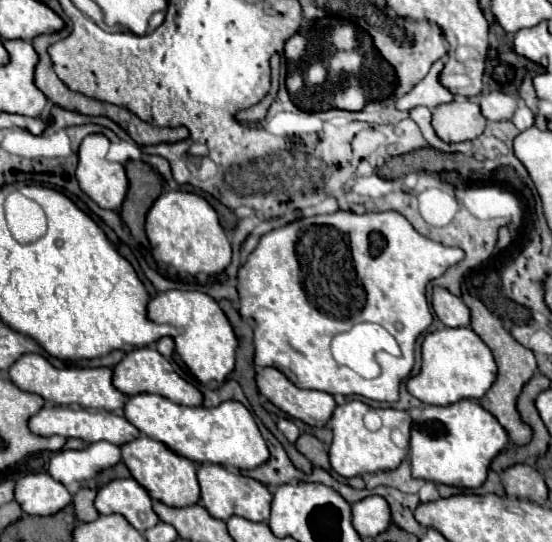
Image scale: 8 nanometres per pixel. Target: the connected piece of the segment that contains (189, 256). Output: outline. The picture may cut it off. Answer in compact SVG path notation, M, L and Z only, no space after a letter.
M163 192L147 212L145 232L151 242L155 262L165 262L179 272L187 272L191 276L201 272L219 274L231 264L231 242L219 224L217 212L205 198L193 192Z

